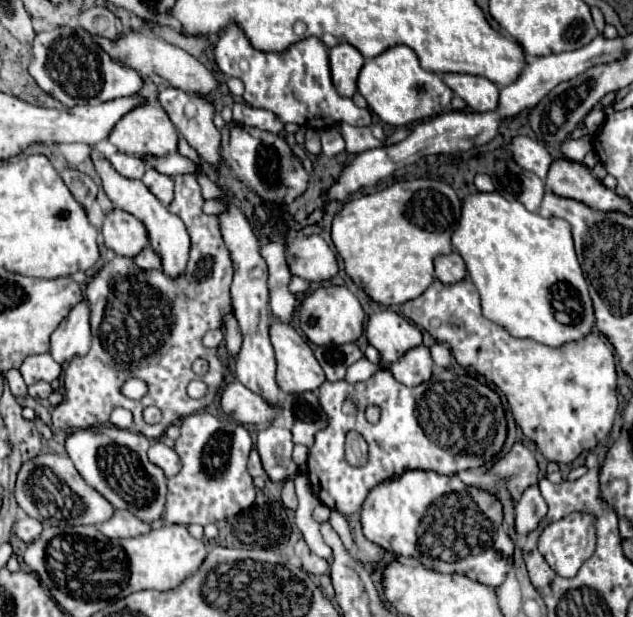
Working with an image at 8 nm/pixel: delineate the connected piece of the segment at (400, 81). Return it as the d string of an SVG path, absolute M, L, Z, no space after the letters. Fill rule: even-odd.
M397 45L387 49L385 53L367 59L359 79L357 79L359 93L367 99L369 107L389 125L409 125L415 121L431 119L449 109L453 91L445 85L445 81L431 71L421 69L415 51L407 45Z

